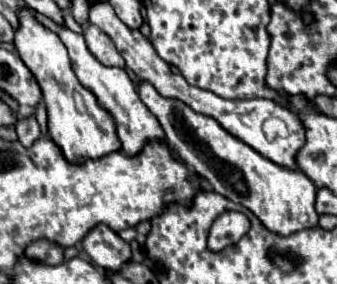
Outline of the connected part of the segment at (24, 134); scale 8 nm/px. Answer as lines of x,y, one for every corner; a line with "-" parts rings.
26,116
26,118
20,118
18,124
16,124
16,132
18,132
18,140
22,146
32,146
34,140
38,140
42,136
40,132
40,126
36,122
36,116

